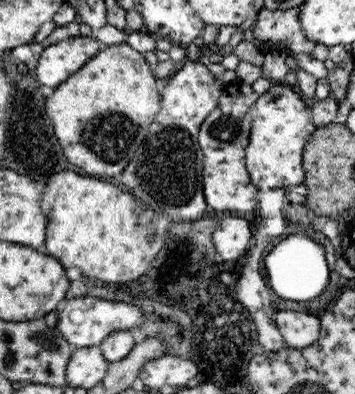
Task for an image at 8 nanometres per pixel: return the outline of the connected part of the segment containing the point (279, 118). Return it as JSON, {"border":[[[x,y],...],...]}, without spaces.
{"border":[[[287,83],[271,85],[267,92],[259,95],[249,114],[252,127],[245,154],[246,169],[256,187],[283,188],[303,182],[305,172],[301,156],[315,130],[310,124],[311,116],[310,102]]]}

